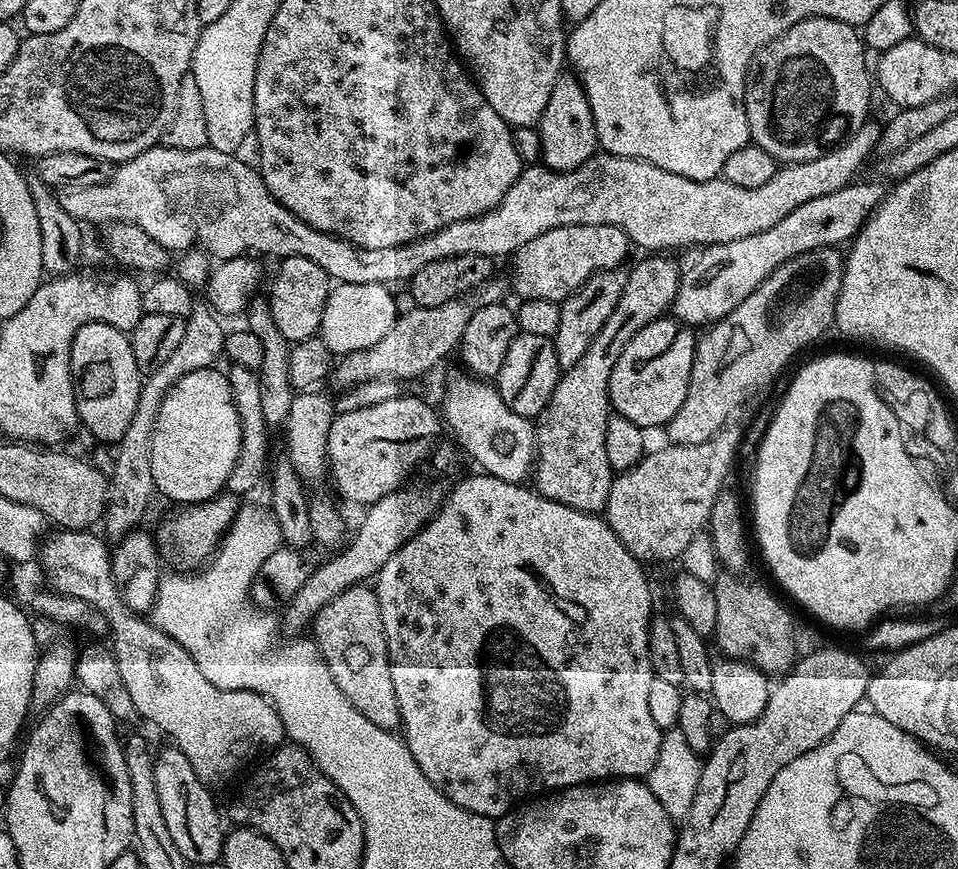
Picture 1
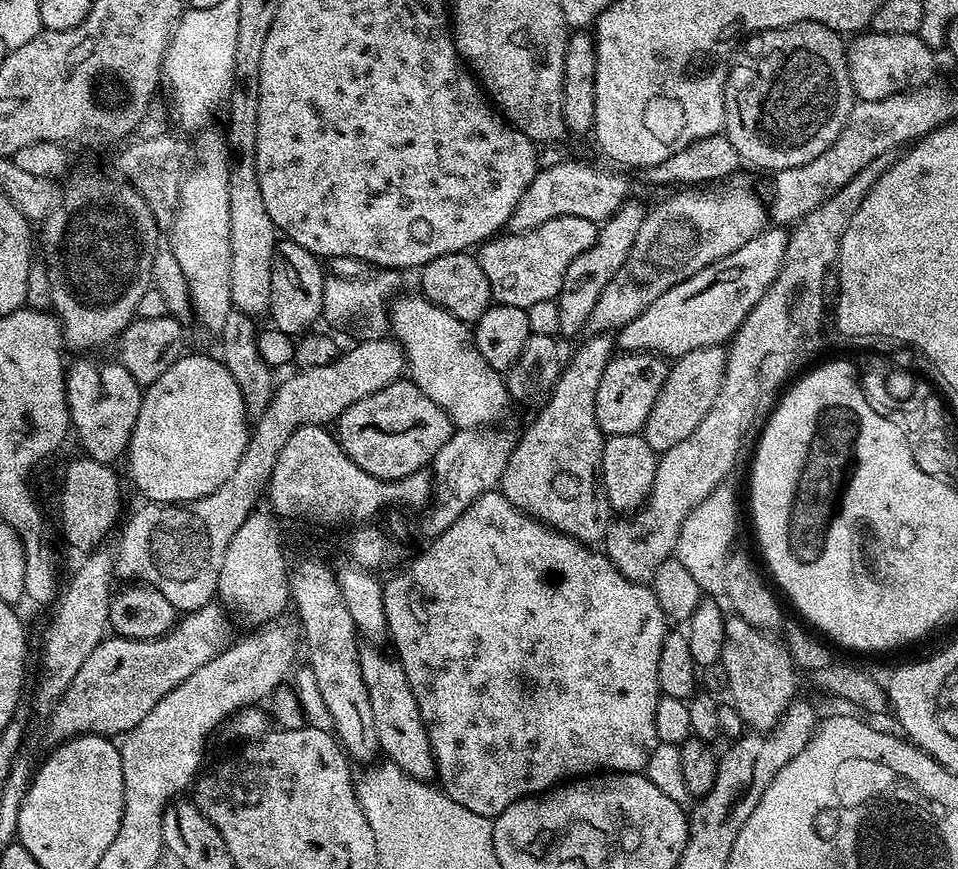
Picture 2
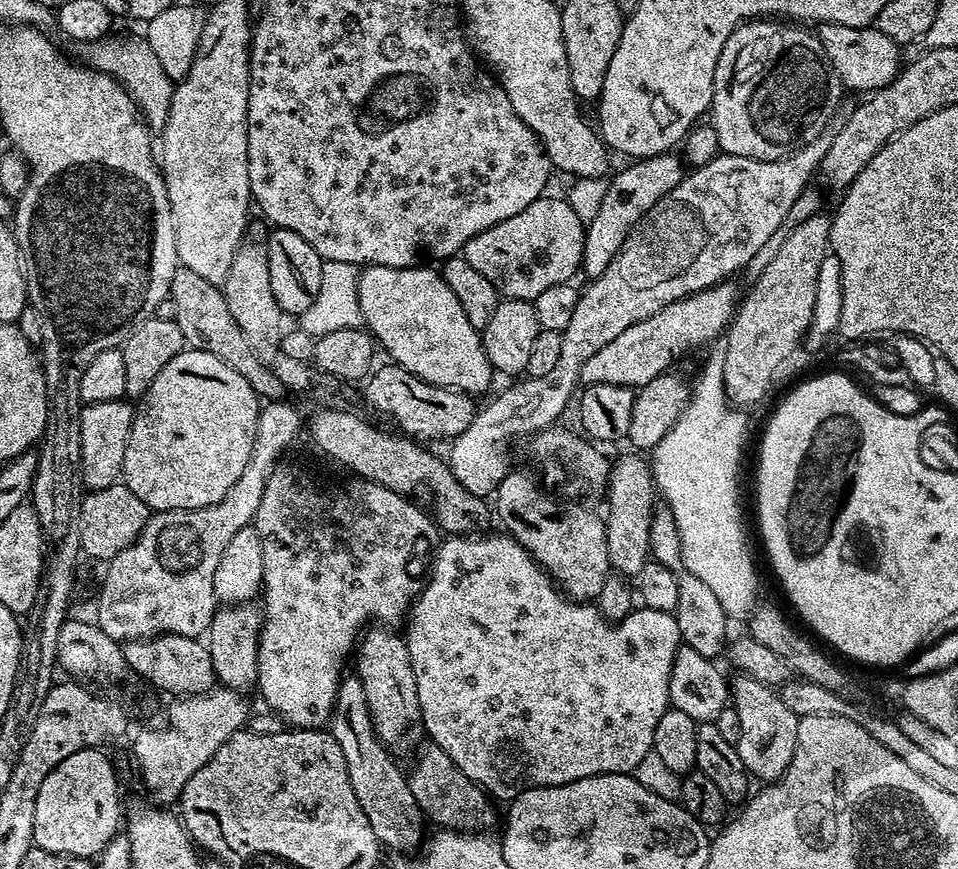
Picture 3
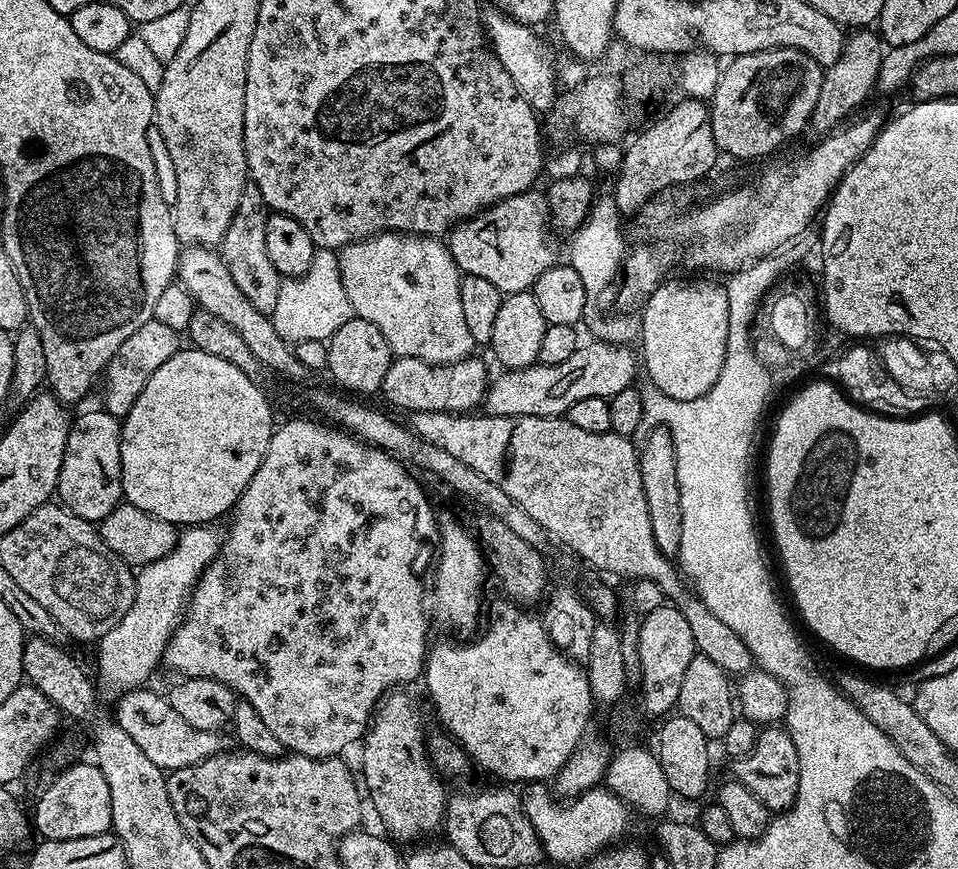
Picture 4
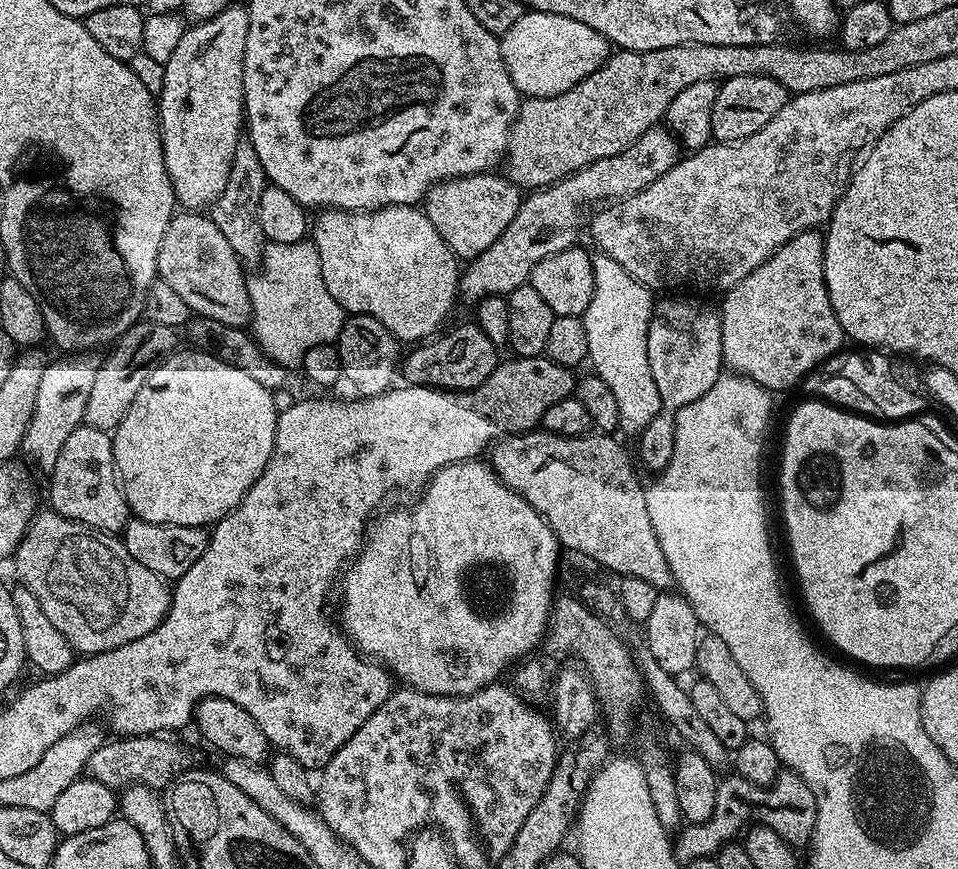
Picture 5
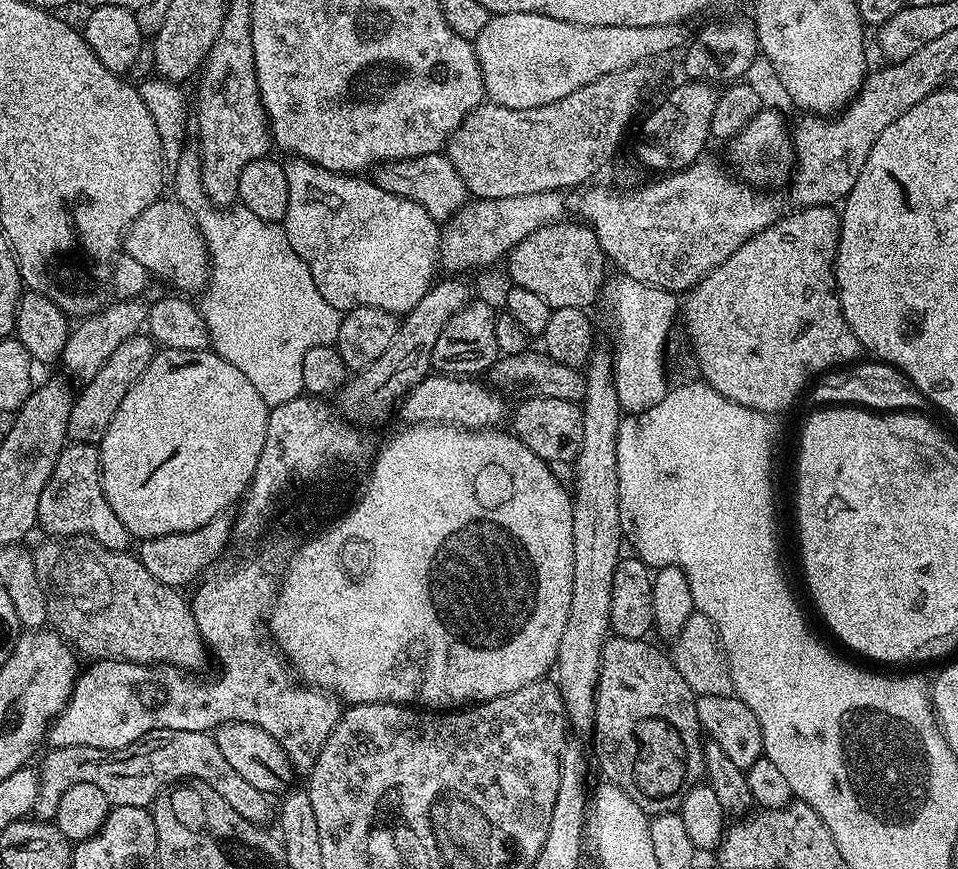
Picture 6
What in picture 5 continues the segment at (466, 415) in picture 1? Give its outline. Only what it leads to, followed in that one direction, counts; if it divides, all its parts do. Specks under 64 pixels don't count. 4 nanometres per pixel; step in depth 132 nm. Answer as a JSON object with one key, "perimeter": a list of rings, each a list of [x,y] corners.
{"perimeter":[[[399,204],[376,208],[372,212],[340,212],[330,208],[317,216],[320,217],[317,220],[315,217],[310,228],[310,240],[318,250],[318,258],[322,258],[326,290],[334,294],[334,302],[341,304],[345,313],[369,316],[382,322],[382,326],[386,326],[386,330],[400,342],[424,342],[441,331],[440,323],[458,304],[462,268],[458,257],[446,246],[442,234],[434,230],[423,210],[410,204]]]}

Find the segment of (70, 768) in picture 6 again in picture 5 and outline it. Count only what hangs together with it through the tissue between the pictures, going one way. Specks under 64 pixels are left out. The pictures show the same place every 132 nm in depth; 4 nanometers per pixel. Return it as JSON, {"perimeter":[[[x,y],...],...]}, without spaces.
{"perimeter":[[[160,734],[109,739],[94,754],[90,754],[87,779],[102,782],[102,786],[113,790],[130,788],[133,784],[144,784],[157,790],[167,789],[185,767],[183,750],[168,739],[172,738],[165,738]]]}

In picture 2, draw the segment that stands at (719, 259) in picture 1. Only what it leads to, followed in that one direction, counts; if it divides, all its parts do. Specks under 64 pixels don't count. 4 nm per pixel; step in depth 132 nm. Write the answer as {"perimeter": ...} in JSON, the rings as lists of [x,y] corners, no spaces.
{"perimeter":[[[769,227],[750,238],[742,250],[726,254],[726,258],[698,270],[698,274],[676,286],[670,286],[670,290],[659,295],[644,313],[619,329],[619,351],[655,352],[665,358],[679,358],[690,354],[690,350],[702,350],[731,341],[746,314],[754,310],[762,294],[766,294],[774,278],[778,278],[788,238],[789,233],[783,227]]]}

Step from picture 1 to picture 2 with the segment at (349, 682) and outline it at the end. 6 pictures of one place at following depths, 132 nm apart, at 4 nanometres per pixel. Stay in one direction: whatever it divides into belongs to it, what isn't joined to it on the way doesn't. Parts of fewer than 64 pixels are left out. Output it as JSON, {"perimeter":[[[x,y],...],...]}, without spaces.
{"perimeter":[[[361,647],[360,666],[362,682],[366,684],[370,696],[374,734],[378,734],[380,752],[388,755],[385,756],[387,763],[398,765],[406,774],[410,774],[410,778],[425,782],[435,781],[437,779],[436,759],[432,753],[424,719],[418,710],[418,702],[410,690],[406,670],[402,670],[399,660],[395,658],[387,660],[376,648],[379,647]]]}

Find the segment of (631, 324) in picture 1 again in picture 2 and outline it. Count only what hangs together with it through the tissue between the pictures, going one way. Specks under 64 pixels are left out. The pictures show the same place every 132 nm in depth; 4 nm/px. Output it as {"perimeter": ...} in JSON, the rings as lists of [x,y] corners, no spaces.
{"perimeter":[[[608,334],[589,335],[587,339],[585,344],[577,346],[576,353],[569,360],[567,357],[566,363],[561,367],[560,376],[556,379],[556,385],[539,405],[540,413],[529,422],[524,433],[519,433],[516,446],[506,462],[506,470],[502,470],[498,490],[521,512],[543,520],[548,527],[564,532],[578,542],[596,546],[608,533],[608,525],[614,516],[604,493],[603,478],[600,476],[606,437],[601,432],[598,418],[594,414],[598,382],[602,382],[602,370],[606,370],[609,360],[614,355],[614,340]]]}

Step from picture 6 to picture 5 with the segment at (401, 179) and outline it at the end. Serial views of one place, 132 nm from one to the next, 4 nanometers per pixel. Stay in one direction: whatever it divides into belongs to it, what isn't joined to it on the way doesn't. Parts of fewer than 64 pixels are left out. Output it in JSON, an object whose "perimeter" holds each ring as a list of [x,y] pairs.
{"perimeter":[[[495,171],[479,172],[473,176],[463,176],[453,180],[443,180],[434,184],[422,201],[422,210],[430,218],[434,230],[442,234],[446,246],[461,261],[473,260],[482,254],[498,238],[514,216],[518,214],[522,190],[505,175],[495,176]]]}

